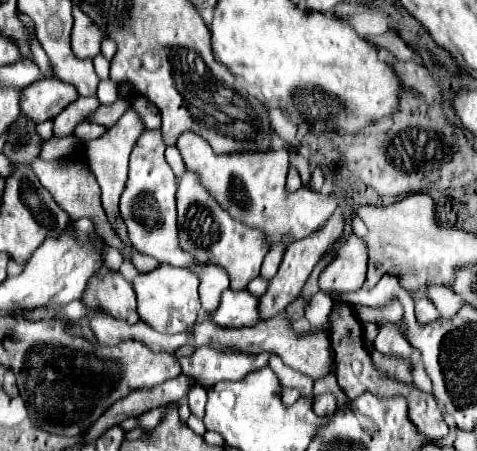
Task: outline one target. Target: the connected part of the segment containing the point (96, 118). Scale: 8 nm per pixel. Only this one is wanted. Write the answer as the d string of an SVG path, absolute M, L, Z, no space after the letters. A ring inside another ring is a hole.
M120 98L120 100L116 100L114 104L100 106L100 108L98 108L98 112L90 118L90 122L96 122L96 124L102 124L102 126L110 128L112 124L116 124L116 122L118 122L120 114L124 114L128 108L130 108L130 102L126 102L126 100L122 100L122 98Z

